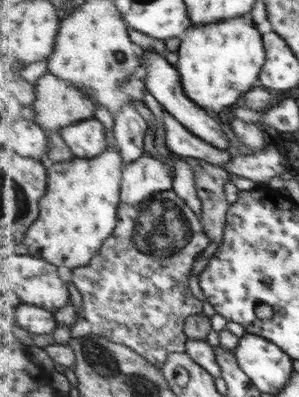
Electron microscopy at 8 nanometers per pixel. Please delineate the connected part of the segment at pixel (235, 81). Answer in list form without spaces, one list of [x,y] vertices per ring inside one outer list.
[[[251,16],[225,19],[221,23],[193,26],[183,37],[177,65],[187,94],[216,117],[237,104],[243,94],[260,87],[261,73],[268,62],[264,34]]]

